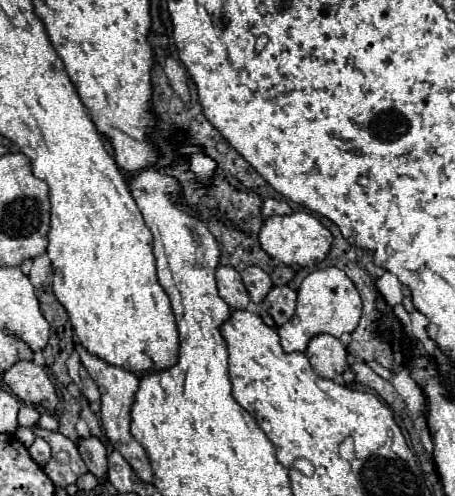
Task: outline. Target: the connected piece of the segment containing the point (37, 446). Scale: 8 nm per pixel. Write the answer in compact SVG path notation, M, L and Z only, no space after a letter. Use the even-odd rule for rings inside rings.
M37 437L35 443L29 447L29 455L33 457L33 461L35 461L37 465L45 467L45 465L49 463L49 459L51 459L51 447L49 447L47 441L43 441L41 437Z

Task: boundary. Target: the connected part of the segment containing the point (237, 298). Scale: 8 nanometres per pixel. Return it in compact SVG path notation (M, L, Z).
M221 265L215 273L217 277L217 289L219 295L225 299L225 303L231 309L247 309L249 305L249 293L241 281L241 275L231 265Z

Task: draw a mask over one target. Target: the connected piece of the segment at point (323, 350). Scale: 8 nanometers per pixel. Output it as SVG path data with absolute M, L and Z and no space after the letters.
M331 335L313 337L307 345L305 355L309 357L313 371L325 379L335 379L337 375L343 375L343 371L349 367L345 345Z

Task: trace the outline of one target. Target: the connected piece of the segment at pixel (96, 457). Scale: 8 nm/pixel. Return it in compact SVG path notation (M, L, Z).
M97 437L81 439L79 441L79 453L81 453L87 469L97 479L107 479L107 451Z

